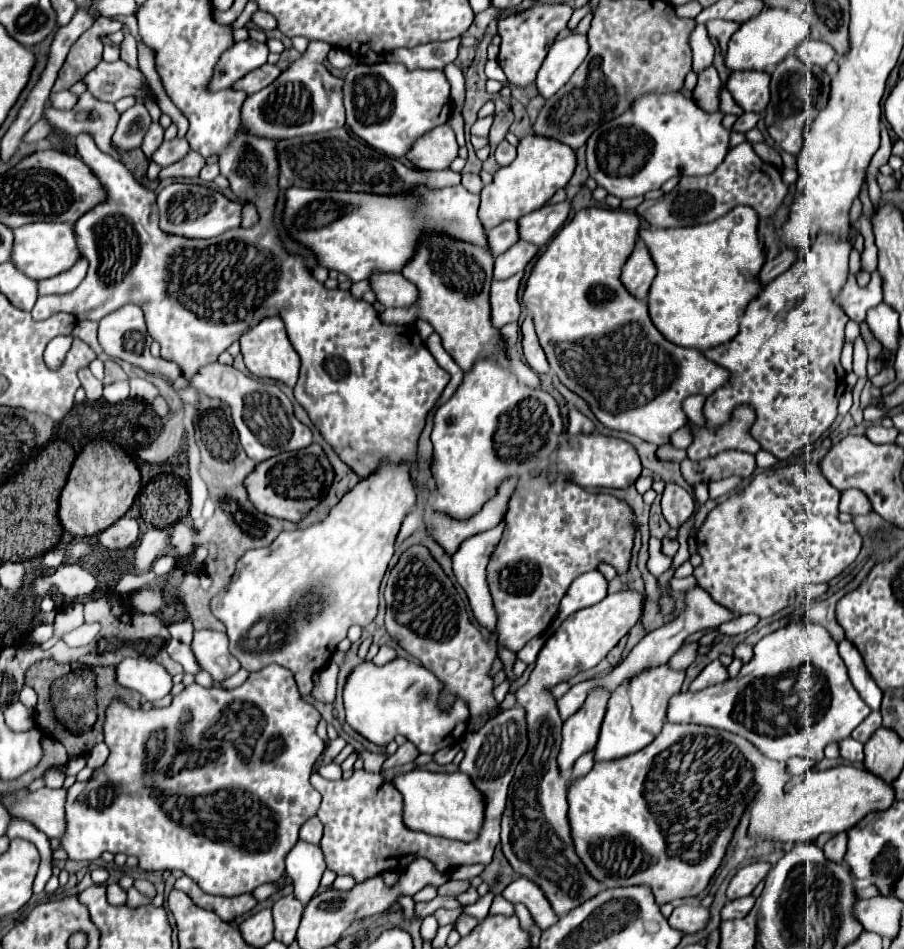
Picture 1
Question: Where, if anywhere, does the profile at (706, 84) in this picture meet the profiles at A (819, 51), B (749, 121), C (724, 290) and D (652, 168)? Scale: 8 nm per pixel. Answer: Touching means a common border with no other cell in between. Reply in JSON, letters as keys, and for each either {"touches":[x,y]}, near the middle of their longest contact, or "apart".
{"A":"apart","B":"apart","C":"apart","D":{"touches":[703,108]}}

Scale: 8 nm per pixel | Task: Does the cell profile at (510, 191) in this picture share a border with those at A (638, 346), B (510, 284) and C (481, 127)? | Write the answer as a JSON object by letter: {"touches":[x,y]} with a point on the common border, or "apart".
{"A":"apart","B":"apart","C":"apart"}

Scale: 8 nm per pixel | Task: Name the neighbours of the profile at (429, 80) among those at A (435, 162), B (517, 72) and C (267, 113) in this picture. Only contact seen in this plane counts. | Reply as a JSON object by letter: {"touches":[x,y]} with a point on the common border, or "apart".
{"A":{"touches":[422,136]},"B":"apart","C":{"touches":[343,93]}}

